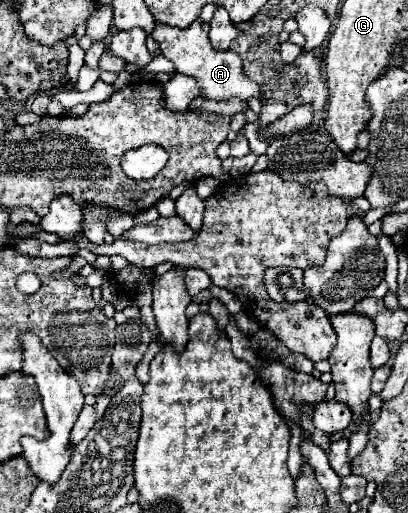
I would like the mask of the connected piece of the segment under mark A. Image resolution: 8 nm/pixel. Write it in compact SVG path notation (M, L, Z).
M202 20L192 22L188 28L180 30L180 28L172 28L166 24L156 24L156 32L152 32L152 38L160 44L162 54L174 62L176 72L192 76L202 92L204 98L210 100L230 100L230 98L240 98L244 102L248 102L250 98L258 98L258 100L266 100L266 94L262 92L262 88L250 80L244 72L242 60L236 52L226 50L214 50L210 40L208 40L208 24Z

